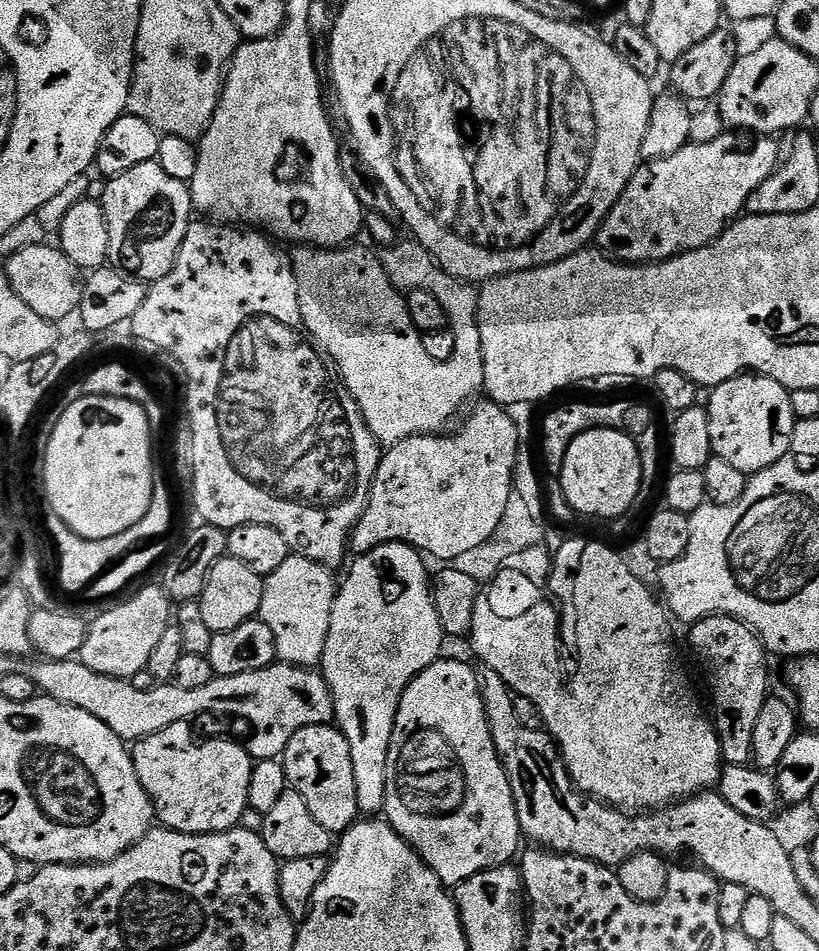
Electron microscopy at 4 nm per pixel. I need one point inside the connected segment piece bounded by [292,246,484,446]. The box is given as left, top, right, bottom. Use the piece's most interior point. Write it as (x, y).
(351, 310)

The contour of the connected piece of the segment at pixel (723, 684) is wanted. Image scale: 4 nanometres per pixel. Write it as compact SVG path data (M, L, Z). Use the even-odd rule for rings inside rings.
M707 616L691 625L692 652L700 659L708 675L708 688L716 703L714 723L720 735L720 755L725 765L747 765L752 760L754 726L762 714L762 706L768 701L769 653L756 631L732 616Z

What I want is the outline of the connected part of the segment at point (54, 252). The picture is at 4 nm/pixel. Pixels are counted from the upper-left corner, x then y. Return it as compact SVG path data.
M45 242L38 246L29 246L24 250L19 250L13 256L7 257L6 271L10 278L10 286L14 286L14 294L34 310L43 320L49 322L60 322L68 315L75 313L82 302L81 269L66 258L66 254L60 251L59 247Z

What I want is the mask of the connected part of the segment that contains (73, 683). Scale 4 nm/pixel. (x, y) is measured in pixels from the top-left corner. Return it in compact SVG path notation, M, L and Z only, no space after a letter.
M44 658L39 662L41 664L30 668L30 675L43 695L50 697L51 700L74 706L78 710L86 710L86 714L94 714L94 718L106 722L106 726L110 726L110 730L114 730L114 734L118 734L118 738L125 742L142 740L158 730L166 730L166 726L195 721L195 716L200 716L203 712L217 712L220 716L237 716L252 727L252 737L246 740L246 747L253 761L274 760L283 757L290 738L294 738L298 730L306 726L332 724L336 719L332 695L323 675L312 668L301 668L294 664L277 662L268 668L254 670L250 674L216 676L210 682L206 682L206 686L198 686L198 690L182 690L182 686L175 682L160 682L148 692L143 692L136 690L129 681L103 676L90 670L76 658L71 660Z

